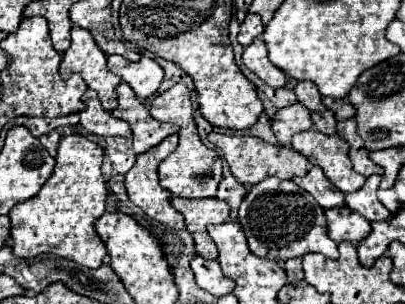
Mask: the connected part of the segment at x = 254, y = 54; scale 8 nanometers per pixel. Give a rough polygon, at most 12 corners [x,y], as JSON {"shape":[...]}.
{"shape":[[261,37],[243,51],[243,63],[271,87],[285,87],[287,75],[267,59]]}

